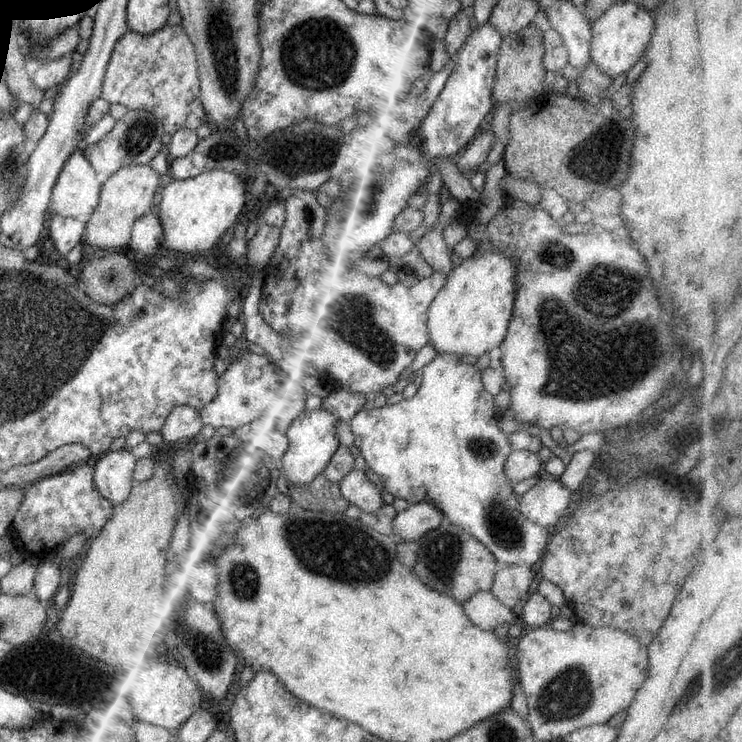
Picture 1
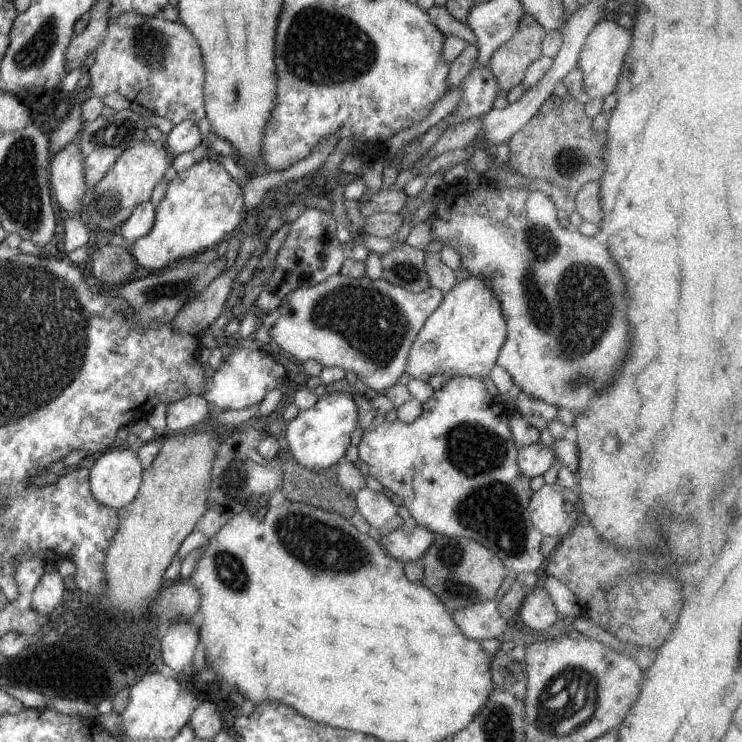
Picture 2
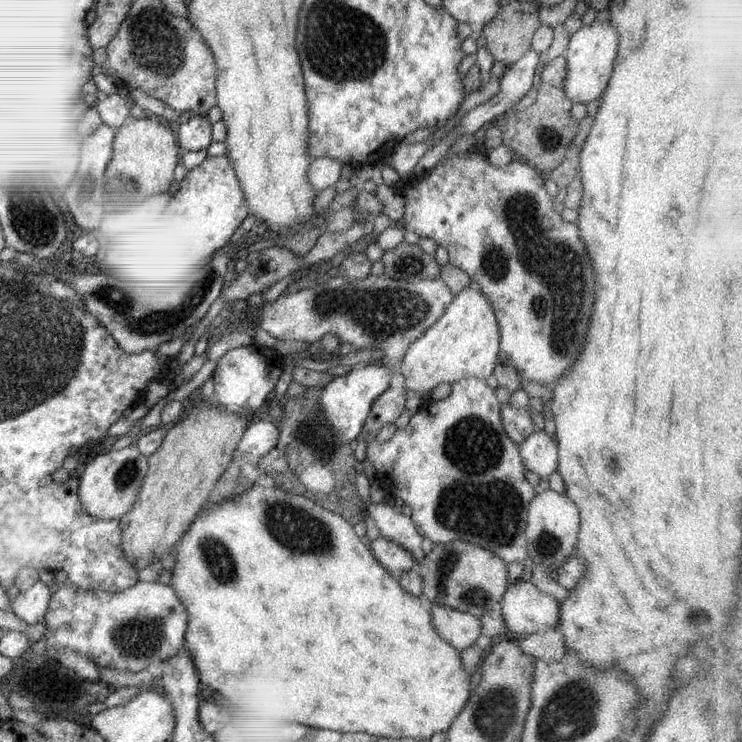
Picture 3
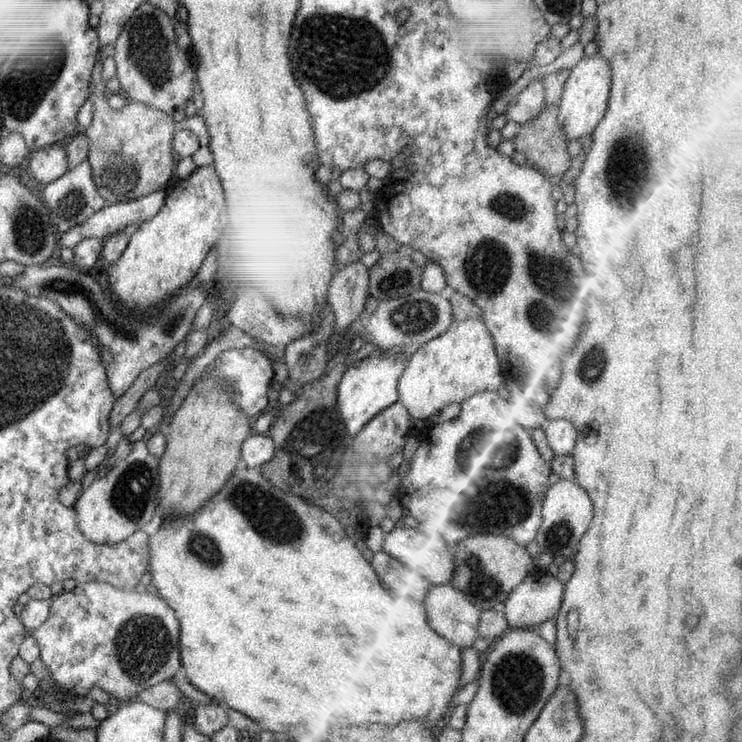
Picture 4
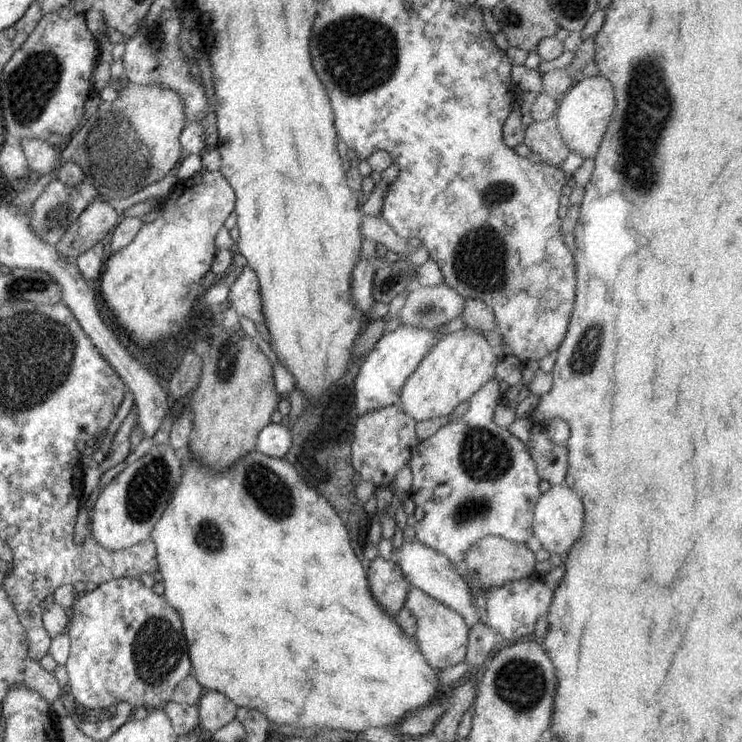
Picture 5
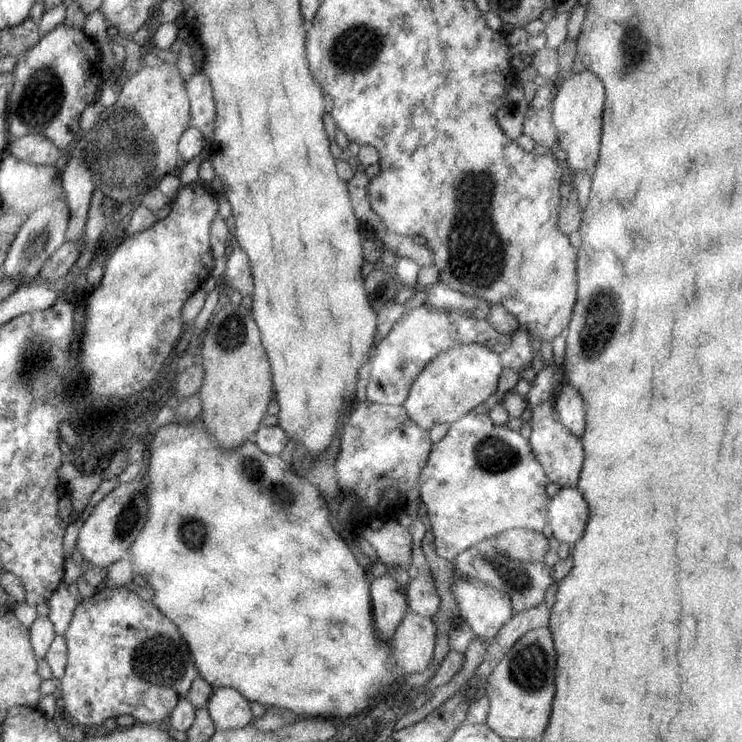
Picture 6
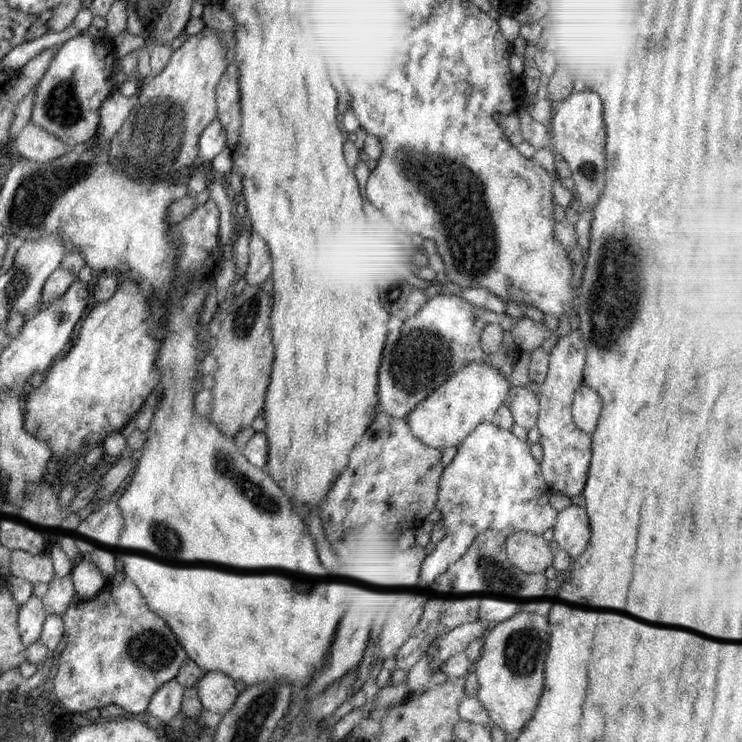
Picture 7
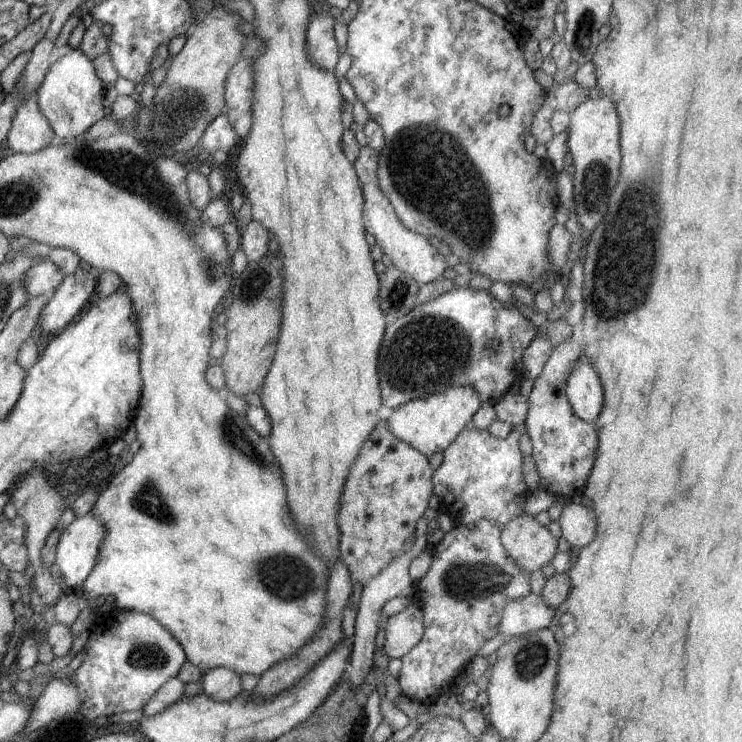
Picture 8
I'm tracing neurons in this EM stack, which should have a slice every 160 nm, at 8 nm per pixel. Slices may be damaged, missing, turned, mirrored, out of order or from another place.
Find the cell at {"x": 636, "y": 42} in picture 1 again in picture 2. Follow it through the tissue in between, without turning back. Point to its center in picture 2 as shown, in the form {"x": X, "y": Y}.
{"x": 602, "y": 57}

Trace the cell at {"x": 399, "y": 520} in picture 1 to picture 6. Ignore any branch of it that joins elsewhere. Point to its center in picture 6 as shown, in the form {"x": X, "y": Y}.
{"x": 390, "y": 603}

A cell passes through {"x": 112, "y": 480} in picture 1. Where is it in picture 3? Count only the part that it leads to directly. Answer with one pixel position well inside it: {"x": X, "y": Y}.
{"x": 108, "y": 487}

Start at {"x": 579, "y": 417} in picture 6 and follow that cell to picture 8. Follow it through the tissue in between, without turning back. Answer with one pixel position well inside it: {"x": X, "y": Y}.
{"x": 584, "y": 390}

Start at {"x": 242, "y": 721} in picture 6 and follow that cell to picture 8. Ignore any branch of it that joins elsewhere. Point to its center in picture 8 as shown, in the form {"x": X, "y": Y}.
{"x": 221, "y": 684}

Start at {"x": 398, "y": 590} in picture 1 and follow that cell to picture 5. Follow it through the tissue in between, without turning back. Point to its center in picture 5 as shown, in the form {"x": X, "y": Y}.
{"x": 272, "y": 605}

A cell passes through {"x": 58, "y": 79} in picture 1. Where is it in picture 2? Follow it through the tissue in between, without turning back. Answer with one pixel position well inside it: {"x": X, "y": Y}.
{"x": 86, "y": 42}

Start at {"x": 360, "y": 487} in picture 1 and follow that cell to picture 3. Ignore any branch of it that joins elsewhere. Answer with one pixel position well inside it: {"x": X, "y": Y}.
{"x": 393, "y": 525}

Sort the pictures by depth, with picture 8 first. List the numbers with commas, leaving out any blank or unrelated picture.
8, 7, 6, 5, 4, 3, 2, 1

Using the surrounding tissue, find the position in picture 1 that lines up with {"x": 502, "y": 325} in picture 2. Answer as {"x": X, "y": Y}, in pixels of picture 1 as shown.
{"x": 504, "y": 320}

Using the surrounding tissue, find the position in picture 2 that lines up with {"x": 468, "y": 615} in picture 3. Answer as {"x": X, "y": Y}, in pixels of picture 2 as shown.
{"x": 476, "y": 613}

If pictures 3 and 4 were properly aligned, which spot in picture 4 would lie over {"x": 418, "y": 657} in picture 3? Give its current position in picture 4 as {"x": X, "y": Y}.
{"x": 429, "y": 650}

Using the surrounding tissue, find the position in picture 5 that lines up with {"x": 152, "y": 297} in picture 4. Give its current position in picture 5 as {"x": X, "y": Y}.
{"x": 158, "y": 295}

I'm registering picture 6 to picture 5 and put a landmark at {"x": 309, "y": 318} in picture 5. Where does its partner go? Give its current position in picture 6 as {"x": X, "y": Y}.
{"x": 303, "y": 319}

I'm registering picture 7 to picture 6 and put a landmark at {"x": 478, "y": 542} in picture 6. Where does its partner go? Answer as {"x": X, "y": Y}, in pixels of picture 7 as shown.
{"x": 477, "y": 551}

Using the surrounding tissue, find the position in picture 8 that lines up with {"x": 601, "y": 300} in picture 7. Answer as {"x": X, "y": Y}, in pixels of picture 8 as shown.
{"x": 596, "y": 301}

